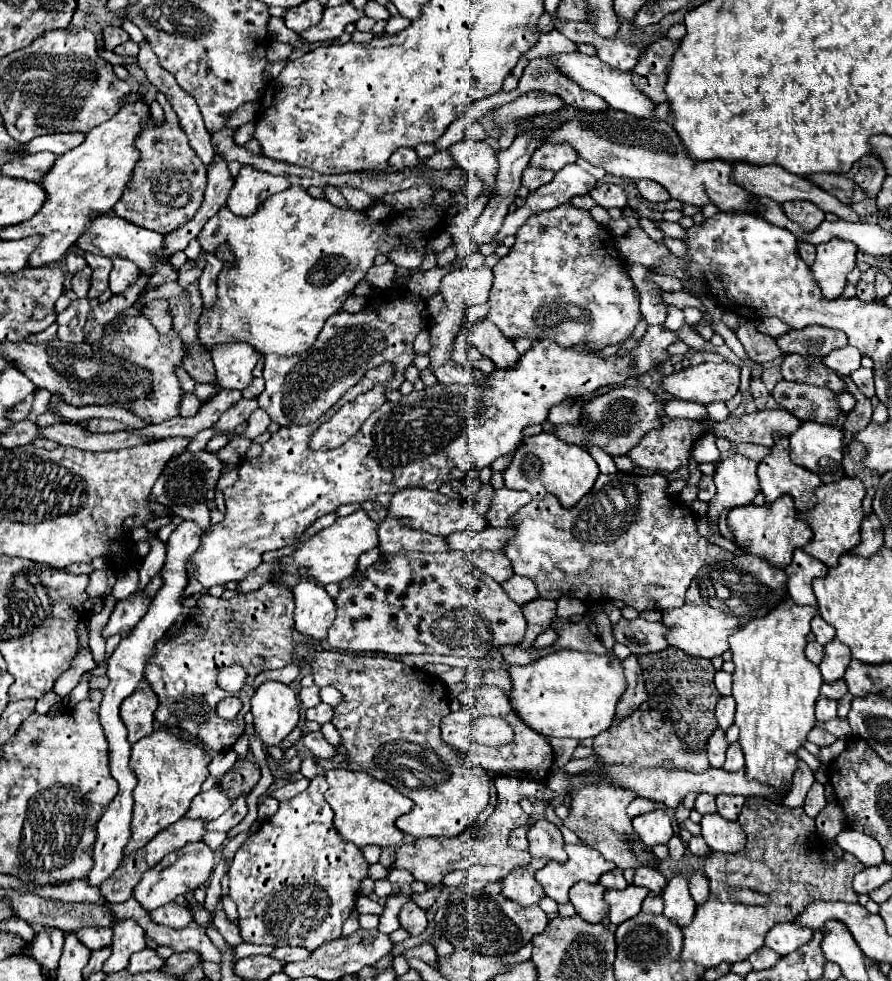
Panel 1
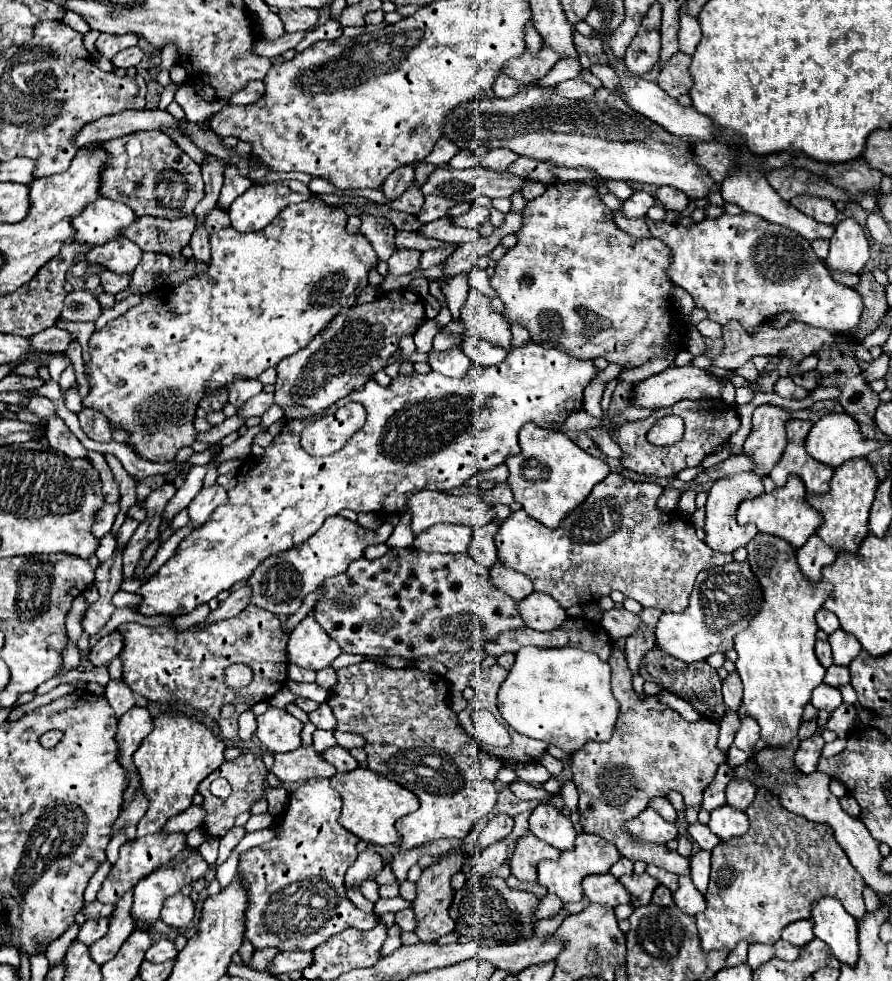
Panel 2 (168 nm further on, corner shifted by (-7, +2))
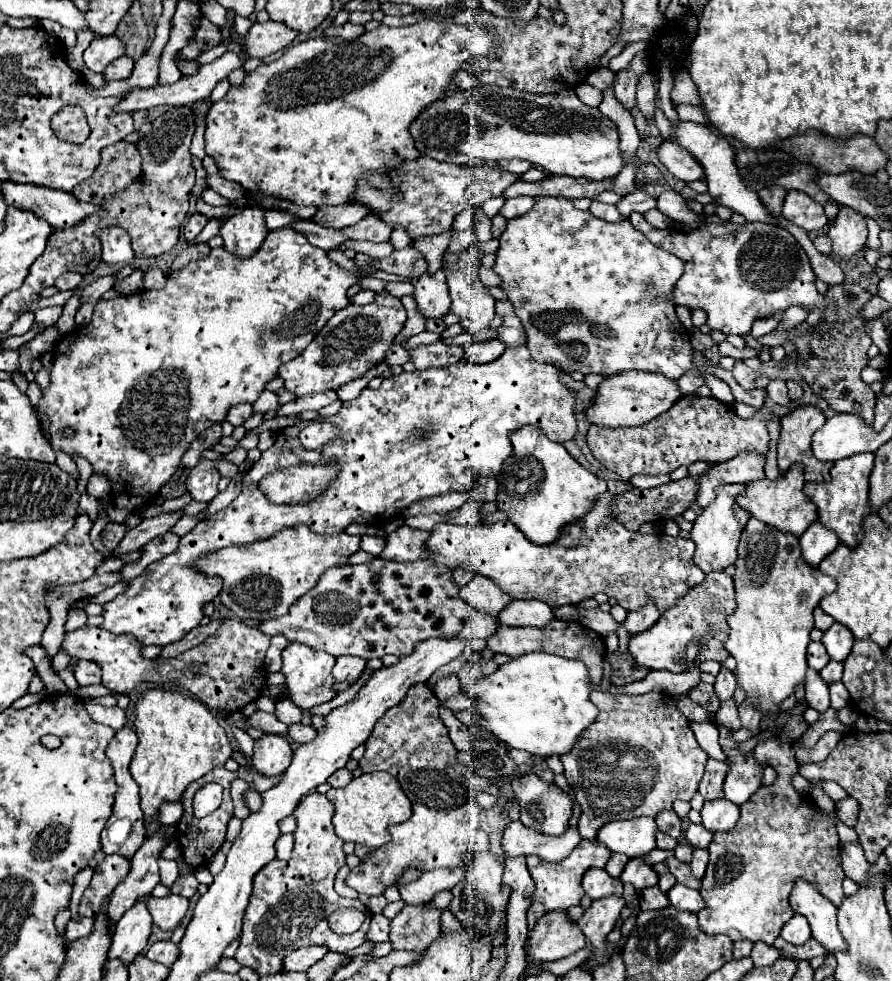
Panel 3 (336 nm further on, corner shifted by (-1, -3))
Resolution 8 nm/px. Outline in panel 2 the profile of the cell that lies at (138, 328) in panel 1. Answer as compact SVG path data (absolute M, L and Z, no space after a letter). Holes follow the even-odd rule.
M310 198L286 206L258 234L238 234L234 228L212 234L212 258L204 272L168 292L166 288L152 290L146 300L142 298L124 316L92 332L88 342L90 392L82 398L82 406L102 412L112 428L126 430L126 444L144 460L172 462L180 448L196 442L194 418L204 396L218 388L228 388L234 378L258 378L264 370L278 366L286 356L308 346L336 314L356 302L378 258L362 234L346 234L346 218L344 212Z

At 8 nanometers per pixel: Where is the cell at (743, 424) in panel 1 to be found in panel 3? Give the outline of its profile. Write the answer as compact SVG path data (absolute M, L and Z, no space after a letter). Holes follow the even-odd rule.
M742 451L730 461L718 463L714 469L710 469L702 479L700 479L700 489L696 503L700 507L706 507L714 501L714 489L726 483L752 483L764 479L764 463L766 457L756 451Z

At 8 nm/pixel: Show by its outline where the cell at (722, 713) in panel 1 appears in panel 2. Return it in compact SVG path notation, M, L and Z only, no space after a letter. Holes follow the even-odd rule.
M736 670L726 676L726 680L722 684L722 696L724 696L726 708L738 710L738 706L742 704L742 680Z

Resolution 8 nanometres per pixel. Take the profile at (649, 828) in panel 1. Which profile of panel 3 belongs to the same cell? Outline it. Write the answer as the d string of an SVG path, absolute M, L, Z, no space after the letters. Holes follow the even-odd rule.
M636 817L628 821L606 823L598 831L598 841L614 853L624 853L630 859L644 857L656 849L656 821L652 817Z

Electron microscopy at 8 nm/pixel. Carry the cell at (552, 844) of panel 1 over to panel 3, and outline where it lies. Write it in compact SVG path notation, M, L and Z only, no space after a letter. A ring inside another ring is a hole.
M524 775L524 777L516 777L512 781L516 799L520 803L520 821L528 827L534 829L538 833L556 837L562 835L568 829L568 819L572 817L572 799L564 793L562 795L554 795L554 793L562 793L556 785L548 785L546 781L542 781L540 777L534 775Z

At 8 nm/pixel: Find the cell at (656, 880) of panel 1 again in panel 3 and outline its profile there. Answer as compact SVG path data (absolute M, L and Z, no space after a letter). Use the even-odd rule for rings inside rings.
M658 863L658 865L654 865L654 871L658 871L658 877L660 877L660 881L658 881L658 887L664 891L664 893L668 893L670 891L670 887L676 883L676 879L674 879L674 875L664 867L664 863Z

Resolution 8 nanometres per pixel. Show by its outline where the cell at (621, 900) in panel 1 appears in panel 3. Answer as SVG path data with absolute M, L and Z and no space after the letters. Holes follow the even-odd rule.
M640 857L640 859L630 859L630 861L628 861L626 869L624 869L622 875L620 875L620 881L622 881L622 883L632 883L636 891L642 891L642 889L646 889L646 887L656 885L656 883L658 883L658 875L656 875L656 871L654 871L652 867L648 867L648 865L644 863L644 859Z

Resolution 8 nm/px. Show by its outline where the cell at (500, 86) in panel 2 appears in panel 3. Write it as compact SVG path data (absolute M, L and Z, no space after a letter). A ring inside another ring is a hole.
M462 69L462 71L458 71L458 75L452 79L452 83L456 83L458 87L462 87L462 89L466 90L480 85L478 79L466 72L464 69Z

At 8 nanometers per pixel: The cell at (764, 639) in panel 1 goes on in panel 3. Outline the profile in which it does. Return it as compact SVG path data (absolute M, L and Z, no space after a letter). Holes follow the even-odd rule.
M752 517L744 527L742 539L738 545L734 587L736 587L738 607L734 615L728 619L728 625L732 631L724 647L736 659L734 675L738 685L746 693L746 703L758 707L762 711L762 717L768 717L770 713L780 713L780 703L786 697L794 695L796 685L804 683L804 677L808 671L806 645L810 641L810 631L814 629L812 611L824 595L836 591L836 581L820 573L816 567L810 567L802 561L796 537L788 533L780 533L774 527L768 527L766 523L760 523L758 519Z

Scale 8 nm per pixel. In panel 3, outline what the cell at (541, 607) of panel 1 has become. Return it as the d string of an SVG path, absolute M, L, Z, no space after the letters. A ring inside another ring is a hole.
M512 601L498 615L502 625L510 627L544 627L554 619L552 607L542 601Z

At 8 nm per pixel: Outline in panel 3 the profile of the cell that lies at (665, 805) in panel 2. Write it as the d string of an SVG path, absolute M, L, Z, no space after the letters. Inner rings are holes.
M670 809L670 811L660 811L656 815L656 823L658 823L658 829L674 839L678 839L682 835L682 827L680 827L680 817Z

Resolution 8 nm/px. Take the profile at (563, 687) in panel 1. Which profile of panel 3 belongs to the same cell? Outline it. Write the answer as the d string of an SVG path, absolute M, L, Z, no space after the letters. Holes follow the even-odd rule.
M542 651L500 665L496 673L480 679L472 693L478 697L482 725L508 747L524 749L534 757L566 755L598 715L598 707L590 701L588 667Z

